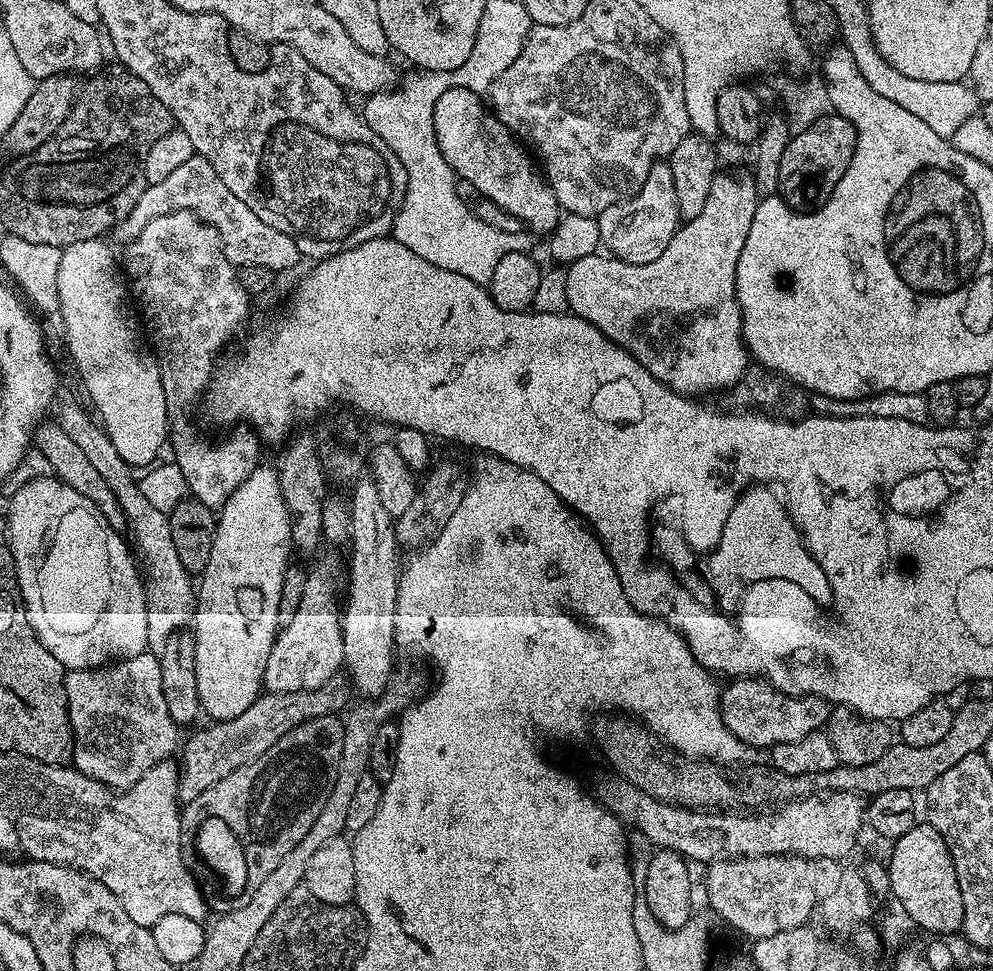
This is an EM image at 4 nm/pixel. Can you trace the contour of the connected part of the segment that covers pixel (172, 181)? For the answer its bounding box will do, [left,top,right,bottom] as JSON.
[114,155,302,274]

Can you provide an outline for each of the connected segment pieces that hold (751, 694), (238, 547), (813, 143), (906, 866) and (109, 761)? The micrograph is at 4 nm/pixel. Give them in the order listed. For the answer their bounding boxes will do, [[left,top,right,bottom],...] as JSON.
[[724,678,829,750],[194,467,294,722],[778,114,856,212],[886,822,964,934],[64,650,181,790]]

